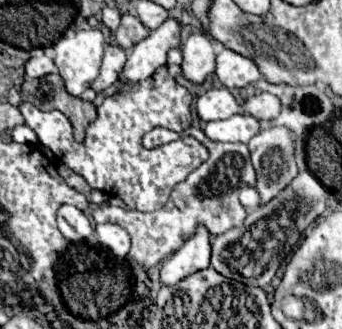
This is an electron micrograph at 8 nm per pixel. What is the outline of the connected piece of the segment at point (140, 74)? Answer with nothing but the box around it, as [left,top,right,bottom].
[119,19,181,83]

